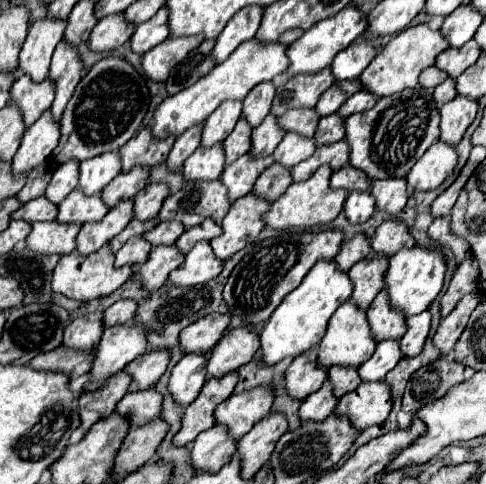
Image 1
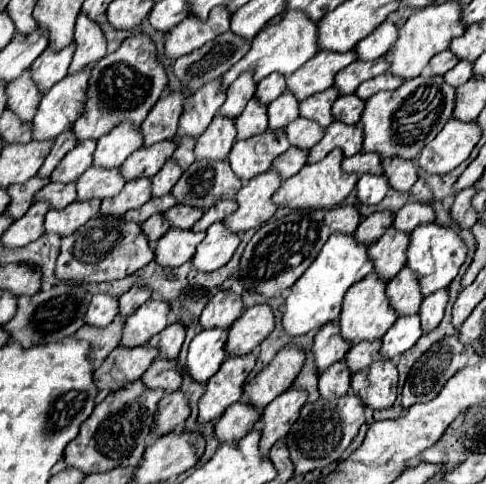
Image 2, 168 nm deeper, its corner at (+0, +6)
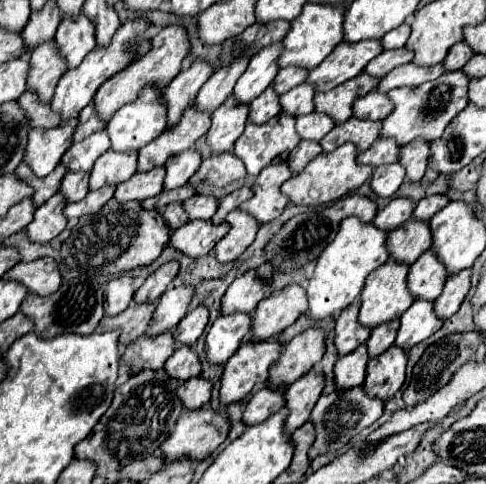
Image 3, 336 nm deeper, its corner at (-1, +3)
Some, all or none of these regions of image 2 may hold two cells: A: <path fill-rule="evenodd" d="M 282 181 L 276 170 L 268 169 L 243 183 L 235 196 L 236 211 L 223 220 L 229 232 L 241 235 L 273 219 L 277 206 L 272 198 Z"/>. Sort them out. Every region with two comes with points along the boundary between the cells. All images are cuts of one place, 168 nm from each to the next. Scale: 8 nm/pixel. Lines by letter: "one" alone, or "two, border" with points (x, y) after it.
A: one

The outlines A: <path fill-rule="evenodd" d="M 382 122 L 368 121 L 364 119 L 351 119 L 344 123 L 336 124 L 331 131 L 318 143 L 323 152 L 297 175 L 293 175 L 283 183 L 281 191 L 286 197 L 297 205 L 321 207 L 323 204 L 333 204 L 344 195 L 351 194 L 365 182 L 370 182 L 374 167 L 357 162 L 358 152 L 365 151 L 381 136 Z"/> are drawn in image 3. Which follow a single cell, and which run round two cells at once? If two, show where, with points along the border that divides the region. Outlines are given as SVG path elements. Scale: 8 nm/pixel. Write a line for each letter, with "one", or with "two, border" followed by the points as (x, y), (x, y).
A: two, border (358, 151), (347, 141), (329, 152), (323, 152)

